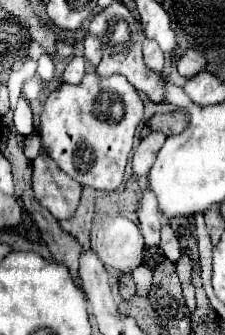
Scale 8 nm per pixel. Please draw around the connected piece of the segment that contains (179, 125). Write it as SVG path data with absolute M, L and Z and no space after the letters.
M182 112L154 115L148 122L151 131L161 131L170 136L179 134L187 127L189 118Z

